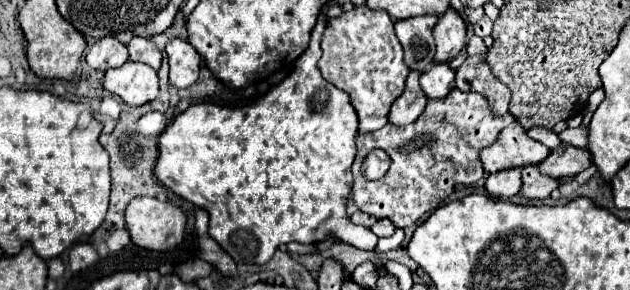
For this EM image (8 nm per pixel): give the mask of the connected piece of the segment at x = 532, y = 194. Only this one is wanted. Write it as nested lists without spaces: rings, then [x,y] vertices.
[[[529,165],[529,167],[523,167],[523,187],[521,187],[519,195],[529,201],[547,199],[551,195],[551,191],[557,189],[557,185],[559,185],[557,179],[541,175],[535,169],[535,165]]]

